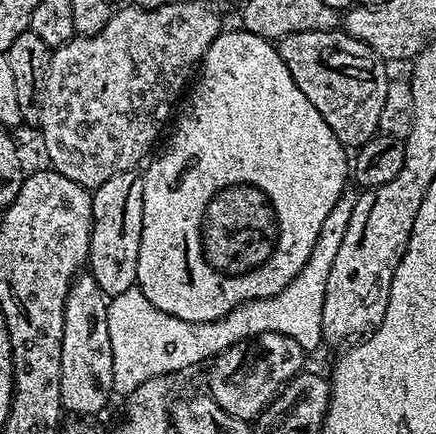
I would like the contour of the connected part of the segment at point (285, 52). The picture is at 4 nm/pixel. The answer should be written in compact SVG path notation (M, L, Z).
M342 29L288 33L277 40L276 46L284 65L288 65L288 73L292 73L292 81L296 81L300 93L304 93L304 97L308 97L308 101L316 105L316 113L320 113L320 117L328 121L328 129L336 133L343 147L359 149L379 134L380 112L391 79L385 73L384 60L373 49Z

